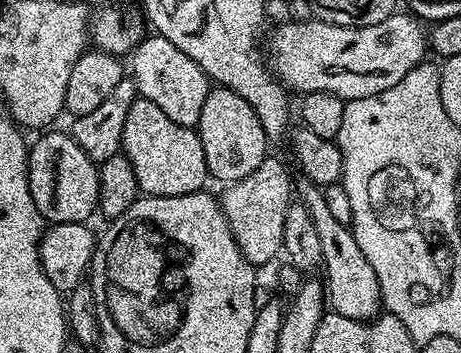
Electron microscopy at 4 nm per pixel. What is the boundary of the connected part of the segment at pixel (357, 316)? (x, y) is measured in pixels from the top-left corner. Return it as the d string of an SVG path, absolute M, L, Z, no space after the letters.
M306 179L296 182L296 196L311 211L311 219L315 223L315 232L319 235L319 243L323 246L321 261L325 265L323 284L327 294L327 305L332 312L347 315L347 319L356 321L372 321L382 312L381 284L377 278L375 267L367 263L363 255L363 247L355 243L355 235L349 225L339 223L335 214L327 207L327 199L322 186L314 185Z

